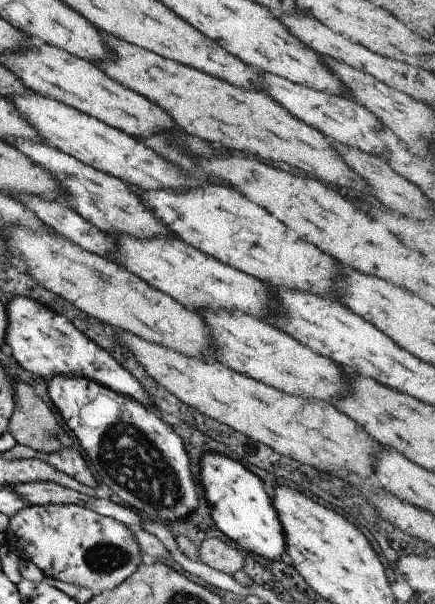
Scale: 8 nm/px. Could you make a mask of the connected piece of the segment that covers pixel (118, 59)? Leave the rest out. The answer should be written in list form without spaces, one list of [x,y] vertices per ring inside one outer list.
[[[101,34],[105,45],[111,49],[111,59],[103,59],[103,61],[95,61],[95,67],[103,71],[107,77],[120,83],[123,87],[135,91],[135,93],[149,99],[151,103],[155,103],[157,107],[161,107],[171,119],[185,133],[194,135],[203,141],[208,141],[214,146],[220,146],[226,152],[231,150],[240,151],[250,157],[257,157],[263,161],[273,161],[273,163],[287,163],[293,165],[305,173],[311,173],[317,179],[323,179],[323,183],[329,185],[337,185],[337,187],[351,187],[351,189],[359,189],[365,191],[365,181],[353,173],[347,163],[335,153],[331,140],[325,138],[320,131],[309,127],[303,121],[293,117],[287,109],[281,107],[279,103],[273,101],[267,94],[260,91],[247,91],[234,85],[229,85],[225,81],[221,81],[216,77],[209,77],[201,71],[191,69],[175,60],[159,57],[152,51],[147,51],[135,44],[127,43],[122,39],[117,39],[109,34]]]

